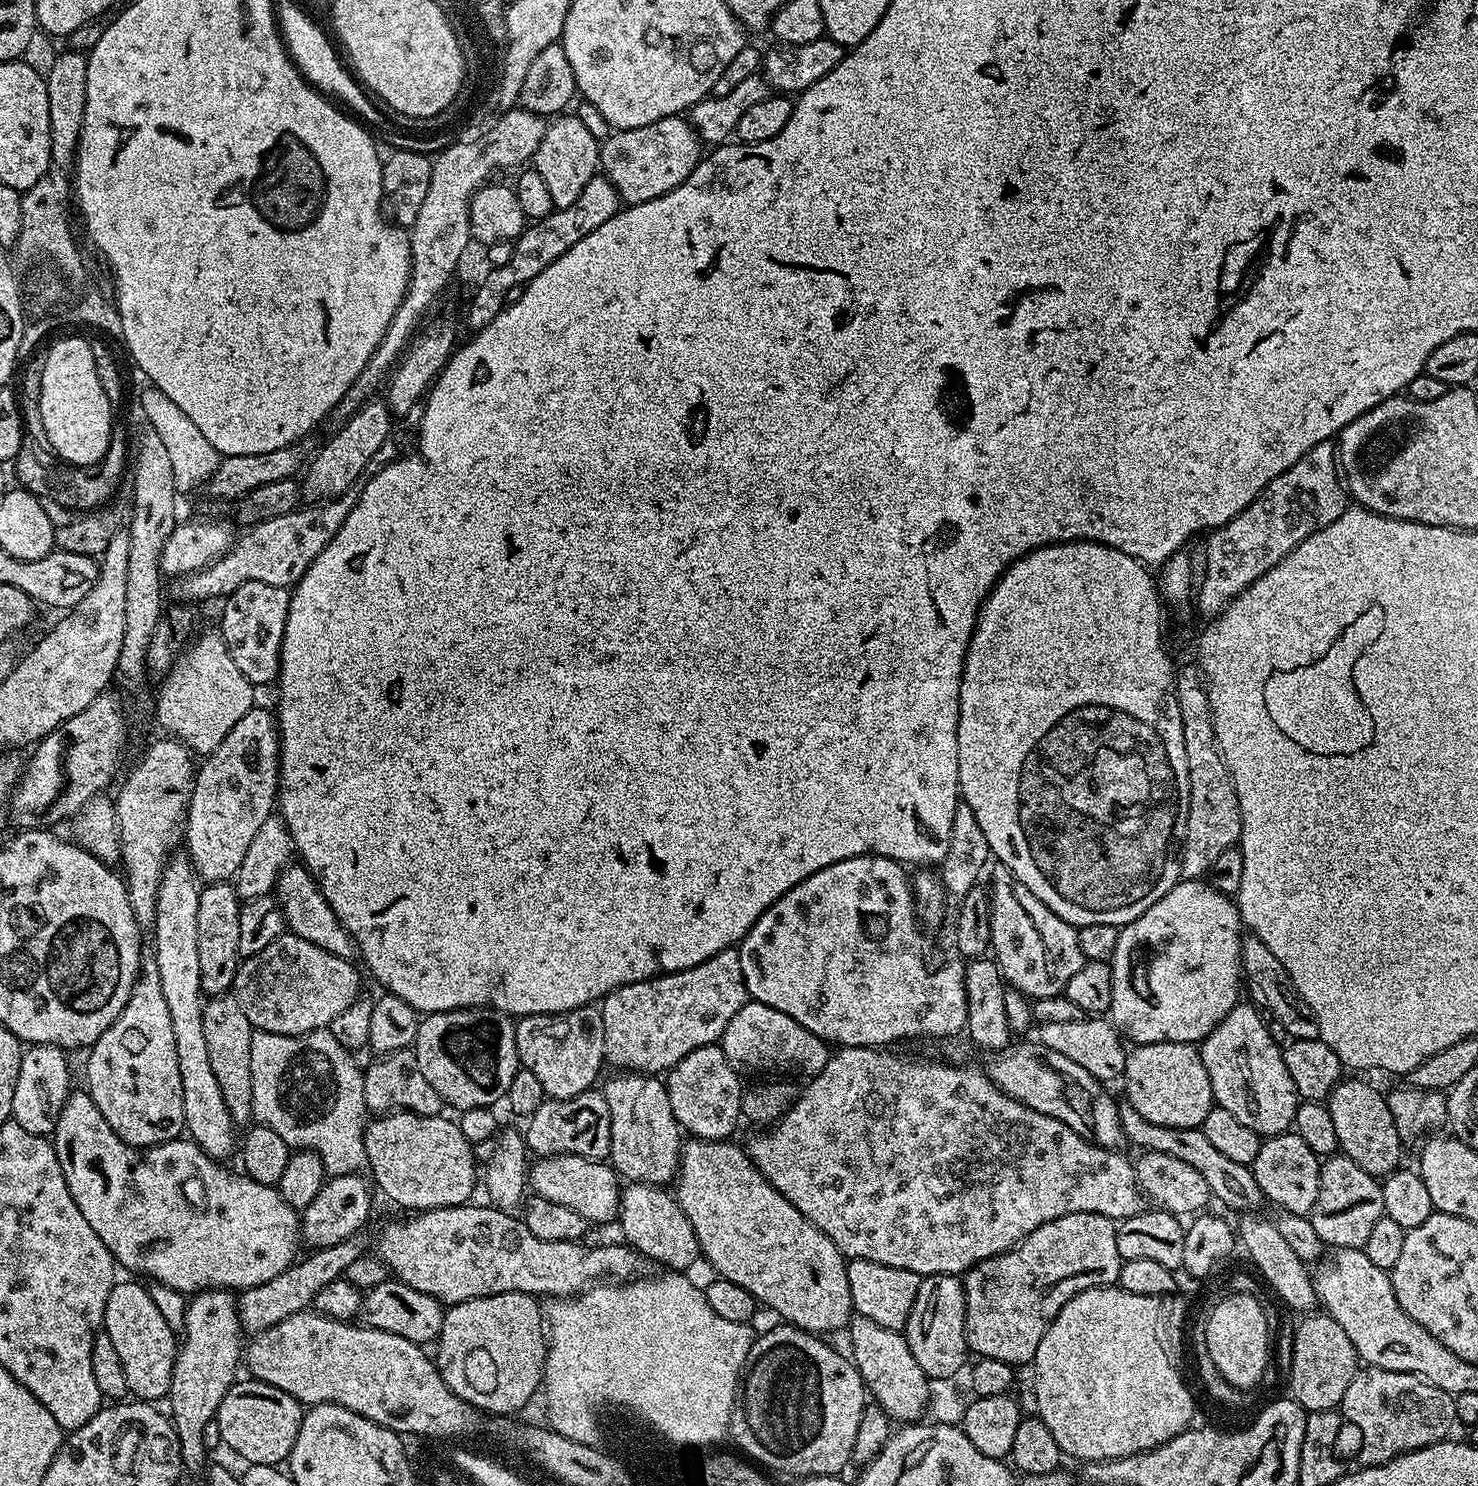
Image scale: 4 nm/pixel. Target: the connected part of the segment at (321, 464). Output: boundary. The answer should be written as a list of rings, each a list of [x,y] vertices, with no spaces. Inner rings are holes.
[[[369,399],[361,405],[311,457],[302,476],[302,496],[305,501],[323,502],[341,496],[350,485],[357,483],[365,475],[366,462],[370,462],[370,458],[378,454],[382,442],[393,435],[394,417],[389,412],[387,403],[383,399],[376,399]]]

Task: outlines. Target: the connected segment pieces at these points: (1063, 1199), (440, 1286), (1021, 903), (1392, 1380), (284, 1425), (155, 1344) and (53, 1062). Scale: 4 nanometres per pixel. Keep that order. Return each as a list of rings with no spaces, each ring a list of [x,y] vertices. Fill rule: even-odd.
[[[845,1048],[833,1051],[829,1055],[825,1069],[813,1075],[808,1085],[802,1088],[788,1111],[767,1130],[760,1130],[746,1151],[752,1165],[764,1175],[826,1238],[838,1246],[838,1250],[848,1260],[869,1260],[882,1262],[882,1266],[894,1266],[902,1270],[916,1272],[926,1276],[960,1276],[978,1262],[994,1258],[998,1254],[1015,1248],[1038,1226],[1054,1222],[1066,1214],[1093,1212],[1110,1218],[1113,1222],[1129,1220],[1145,1211],[1146,1197],[1136,1184],[1136,1169],[1133,1161],[1122,1156],[1122,1152],[1110,1148],[1099,1148],[1091,1140],[1084,1140],[1070,1126],[1058,1118],[1038,1114],[1022,1102],[1010,1098],[988,1077],[987,1071],[976,1068],[959,1068],[956,1064],[943,1064],[940,1060],[907,1060],[904,1056],[895,1056],[892,1050],[874,1048]]]
[[[477,1202],[459,1204],[453,1208],[430,1208],[417,1211],[409,1220],[388,1224],[380,1232],[378,1255],[388,1267],[389,1273],[406,1286],[430,1294],[445,1306],[461,1304],[470,1298],[486,1298],[500,1293],[530,1293],[535,1296],[567,1298],[587,1291],[598,1281],[610,1277],[629,1280],[637,1277],[645,1259],[631,1245],[608,1244],[586,1246],[579,1241],[563,1240],[546,1242],[531,1234],[523,1219],[495,1206],[483,1208]]]
[[[1002,863],[991,865],[990,938],[991,955],[1000,968],[1000,975],[1011,987],[1029,998],[1059,996],[1064,987],[1078,974],[1085,958],[1078,947],[1077,925],[1067,924],[1050,910]],[[993,867],[993,868],[992,868]]]
[[[1372,1365],[1361,1367],[1343,1395],[1340,1407],[1341,1417],[1360,1430],[1359,1465],[1382,1465],[1403,1453],[1447,1439],[1457,1419],[1454,1399],[1418,1376]]]
[[[255,1378],[247,1379],[241,1379],[232,1385],[226,1398],[222,1398],[222,1406],[218,1406],[216,1411],[223,1447],[237,1452],[249,1465],[283,1465],[298,1438],[305,1409],[299,1400],[286,1394],[286,1390],[278,1390]]]
[[[116,1283],[110,1290],[110,1298],[106,1298],[102,1330],[110,1338],[110,1342],[114,1342],[114,1351],[126,1373],[129,1393],[140,1402],[163,1401],[170,1390],[178,1336],[173,1328],[166,1326],[158,1306],[154,1306],[154,1298],[143,1283]]]
[[[34,1044],[23,1049],[20,1065],[18,1066],[18,1082],[14,1082],[14,1102],[12,1103],[11,1119],[22,1130],[30,1130],[30,1134],[51,1137],[56,1129],[58,1114],[66,1102],[69,1092],[73,1091],[72,1072],[68,1069],[65,1049],[53,1044]]]

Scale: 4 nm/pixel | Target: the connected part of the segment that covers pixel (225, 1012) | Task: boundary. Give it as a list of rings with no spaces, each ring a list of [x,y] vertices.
[[[231,994],[213,996],[202,1010],[202,1027],[206,1038],[206,1051],[210,1054],[210,1066],[214,1070],[214,1078],[218,1081],[218,1090],[222,1090],[226,1110],[230,1110],[233,1124],[247,1125],[253,1119],[254,1098],[250,1074],[250,1050],[254,1029],[250,1018],[246,1018],[246,1013],[242,1010],[242,1006],[238,1006],[235,996]]]

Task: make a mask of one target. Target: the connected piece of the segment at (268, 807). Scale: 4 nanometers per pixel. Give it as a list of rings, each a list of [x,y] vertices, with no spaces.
[[[254,706],[234,725],[234,730],[222,738],[222,746],[203,757],[196,770],[196,781],[192,797],[188,799],[188,818],[186,821],[186,851],[188,859],[196,870],[196,875],[204,882],[228,882],[235,877],[246,849],[254,834],[266,818],[274,814],[278,804],[280,786],[280,729],[276,717],[260,706]]]

